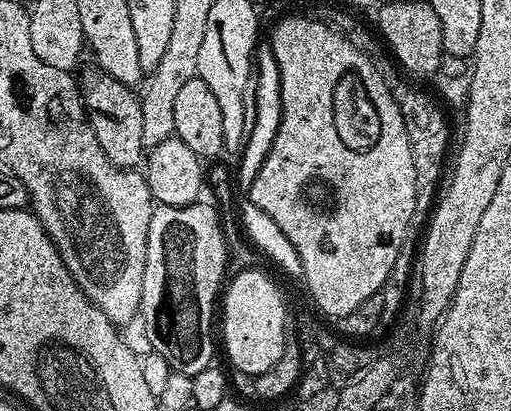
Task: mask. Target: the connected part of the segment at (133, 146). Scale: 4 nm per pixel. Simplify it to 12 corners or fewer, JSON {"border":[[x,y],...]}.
{"border":[[99,68],[80,74],[104,156],[144,162],[142,99]]}

